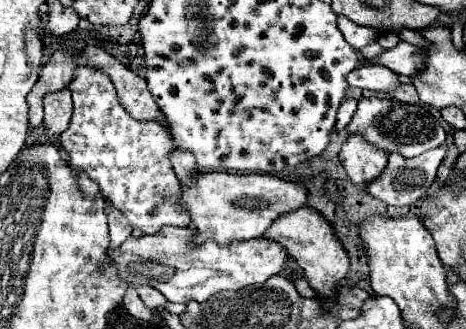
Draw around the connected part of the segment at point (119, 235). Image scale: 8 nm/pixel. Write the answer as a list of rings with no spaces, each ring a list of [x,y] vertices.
[[[106,207],[106,215],[108,215],[108,225],[110,225],[110,247],[108,249],[114,251],[116,247],[120,247],[120,243],[124,243],[132,235],[132,227],[120,215],[120,211],[114,211],[114,207]]]

